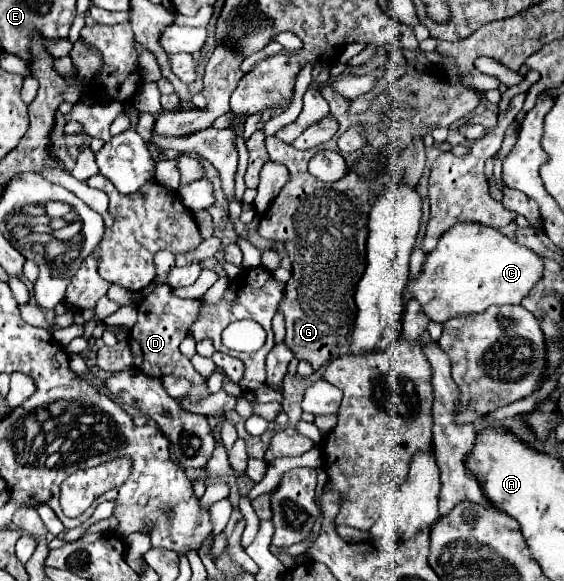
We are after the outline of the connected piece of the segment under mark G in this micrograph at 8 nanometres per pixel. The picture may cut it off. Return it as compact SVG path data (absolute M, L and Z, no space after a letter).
M434 68L434 74L420 74L416 70L408 70L400 80L392 82L388 90L414 90L414 118L410 120L406 130L402 130L396 136L376 136L372 128L362 130L362 136L366 138L366 144L356 152L340 152L346 160L346 174L344 178L336 182L320 182L308 172L308 160L316 154L316 150L304 150L298 152L290 144L282 142L278 136L266 138L266 148L270 154L270 160L282 162L290 170L290 182L282 188L282 192L274 198L270 208L264 212L258 234L272 242L282 242L286 246L286 252L292 262L292 278L286 284L286 298L280 304L280 312L286 318L286 342L292 346L294 356L298 360L312 362L314 370L318 370L324 362L328 362L334 356L342 356L350 352L348 336L354 328L356 320L356 304L354 304L354 292L356 286L364 274L366 268L366 218L368 218L368 206L372 204L372 194L380 190L380 186L386 186L388 182L398 182L406 178L408 182L420 180L424 170L424 142L422 136L430 134L434 128L448 128L454 122L462 120L466 114L470 114L478 102L480 96L472 92L472 88L466 88L462 84L450 86L444 78L436 84L434 76L440 76L438 68Z

